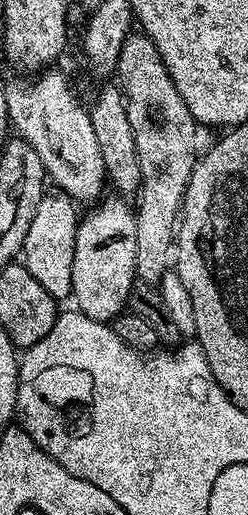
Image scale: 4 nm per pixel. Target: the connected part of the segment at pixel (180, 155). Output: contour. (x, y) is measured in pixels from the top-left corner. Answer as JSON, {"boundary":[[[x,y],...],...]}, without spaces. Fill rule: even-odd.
{"boundary":[[[130,33],[123,41],[123,49],[119,53],[119,61],[115,72],[119,87],[124,94],[127,120],[130,121],[131,134],[134,137],[135,153],[138,157],[139,169],[142,171],[141,187],[135,194],[135,261],[137,262],[137,279],[142,283],[160,284],[161,278],[171,270],[171,260],[175,255],[175,228],[183,211],[185,186],[197,164],[197,130],[199,124],[187,109],[183,97],[179,97],[179,89],[171,81],[163,61],[159,57],[159,49],[143,33]]]}

